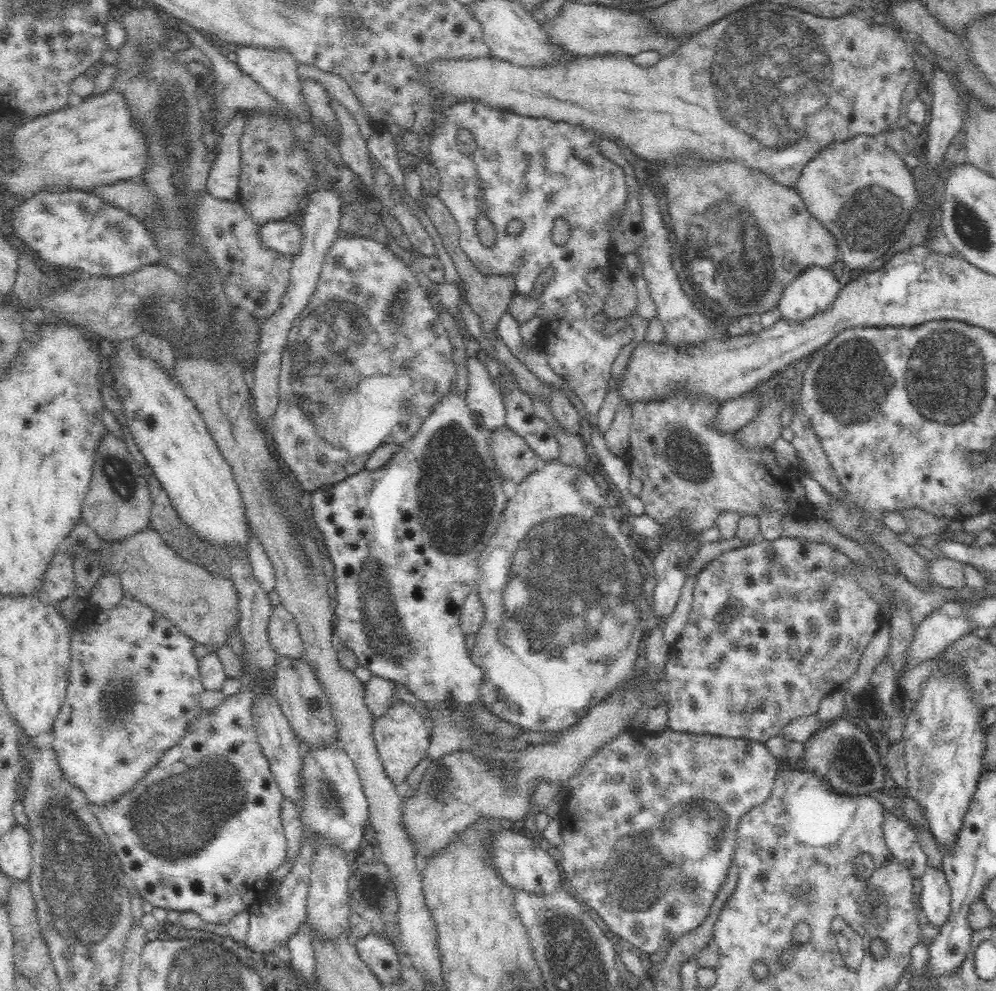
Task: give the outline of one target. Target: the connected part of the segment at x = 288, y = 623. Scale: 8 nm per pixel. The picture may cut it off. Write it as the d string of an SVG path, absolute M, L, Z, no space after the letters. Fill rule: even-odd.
M283 602L272 607L267 631L270 644L277 654L292 658L305 656L305 646L298 623Z

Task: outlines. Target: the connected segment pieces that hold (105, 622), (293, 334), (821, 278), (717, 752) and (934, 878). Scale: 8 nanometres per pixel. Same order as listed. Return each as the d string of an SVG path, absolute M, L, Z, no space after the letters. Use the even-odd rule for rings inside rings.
M129 591L123 592L122 600L119 600L118 604L114 604L110 608L100 608L100 612L96 612L96 620L93 625L88 625L86 628L76 627L73 630L68 626L68 632L70 635L69 684L66 702L62 704L58 718L53 724L53 749L56 762L63 770L64 778L71 785L80 788L90 804L104 807L133 791L135 786L161 761L166 752L170 752L178 744L182 744L182 740L190 734L190 729L195 722L206 714L200 704L202 692L206 689L204 689L200 673L200 659L196 656L197 642L184 632L172 618Z
M342 233L336 240L335 245L330 249L330 252L328 252L319 276L316 290L312 293L304 310L296 316L296 320L294 320L292 328L289 330L287 342L281 354L279 403L272 420L270 420L269 439L272 442L274 441L276 452L280 454L280 460L284 464L287 476L293 480L301 494L305 492L312 494L316 490L324 489L360 472L360 470L364 470L369 456L380 445L394 444L398 448L402 448L417 435L420 425L432 414L440 401L453 390L451 389L452 380L454 380L454 374L456 374L454 356L452 355L454 354L454 348L452 348L448 332L442 325L442 320L440 320L439 308L436 302L427 297L429 291L425 289L422 278L411 272L410 268L383 244L374 240L366 240L366 238L361 238L360 236ZM352 398L360 400L362 410L348 410L348 408L354 408L354 406L346 406L346 404L354 404L354 402L350 402ZM339 408L342 408L342 414L346 418L348 418L348 412L362 412L364 418L368 418L364 422L370 422L370 428L366 428L364 432L350 432L348 434L348 444L343 448L339 446L334 436L334 424L338 417L337 410Z
M810 264L791 280L779 300L781 316L802 320L826 310L840 290L840 282L830 267Z
M666 727L663 731L650 731L647 729L637 730L635 728L624 728L618 732L617 736L614 736L611 740L608 740L606 743L601 743L592 755L589 755L584 761L578 764L578 768L574 770L574 774L570 776L567 780L567 787L569 789L568 794L562 801L559 802L561 808L560 814L560 821L562 826L562 834L561 838L563 840L561 849L563 852L563 861L562 861L562 871L566 878L568 878L576 890L576 894L578 895L578 899L585 902L586 905L590 906L592 910L596 911L599 914L599 923L605 928L605 931L617 941L620 940L621 942L627 943L630 947L636 946L636 948L640 948L642 952L645 954L656 954L660 948L669 948L672 944L674 944L681 936L687 935L689 932L692 932L695 928L698 928L705 920L706 917L710 914L712 905L720 892L722 883L726 880L728 876L730 867L735 863L735 854L738 848L737 845L737 831L738 826L742 820L742 818L746 815L746 812L749 812L755 806L762 804L767 798L770 798L771 795L771 788L774 784L776 778L776 757L774 757L765 746L764 743L753 740L753 739L746 739L743 737L728 737L728 736L719 736L719 735L712 735L709 733L681 733L672 730L670 727ZM674 798L678 800L678 798L690 798L690 804L686 806L685 811L683 814L676 814L676 808L670 808L670 804L674 804ZM660 832L662 832L662 840L666 840L666 836L670 836L668 838L668 842L662 842L662 844L656 844L656 834L660 836Z
M943 867L924 868L920 894L921 907L930 923L936 926L944 924L950 912L951 888Z

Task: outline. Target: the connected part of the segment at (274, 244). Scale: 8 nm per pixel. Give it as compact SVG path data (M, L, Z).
M269 221L260 226L258 243L263 249L272 249L280 255L294 255L301 240L300 222Z

